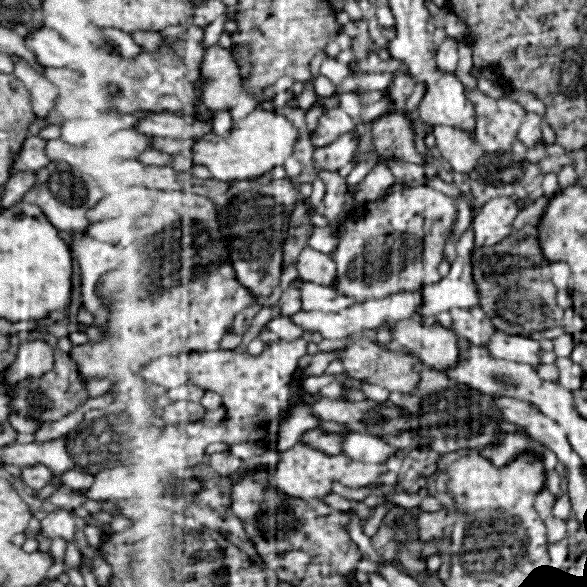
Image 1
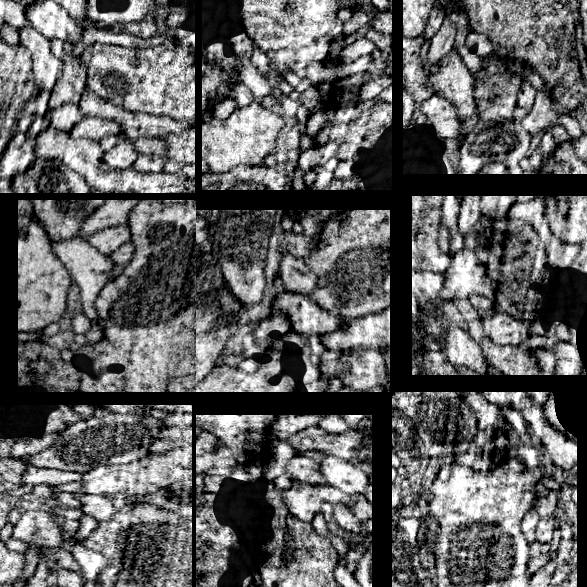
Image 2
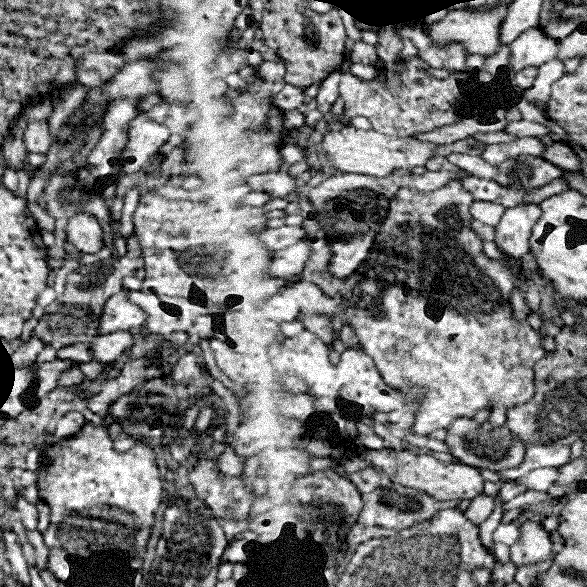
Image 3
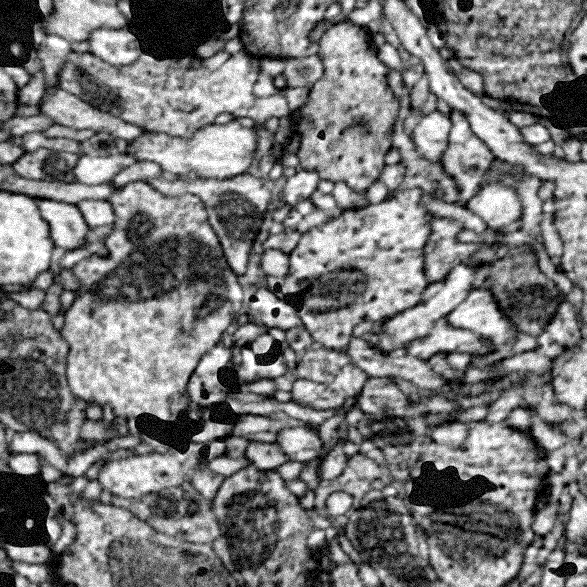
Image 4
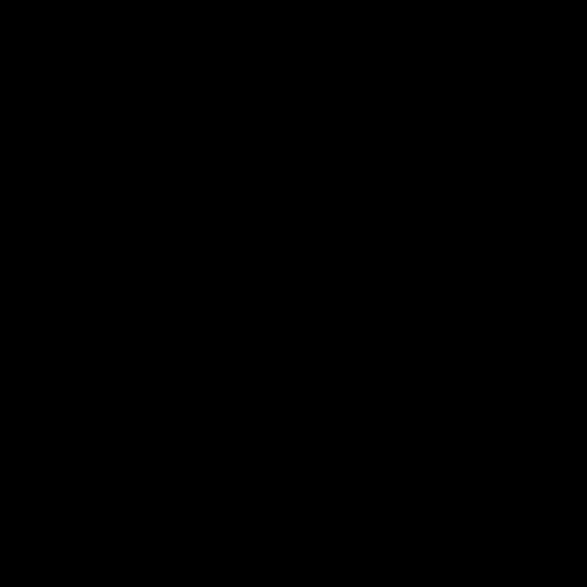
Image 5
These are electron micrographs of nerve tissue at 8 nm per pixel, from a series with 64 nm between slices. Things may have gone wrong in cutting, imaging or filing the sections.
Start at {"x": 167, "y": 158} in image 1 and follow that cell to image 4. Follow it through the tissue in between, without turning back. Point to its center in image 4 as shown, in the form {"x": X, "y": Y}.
{"x": 143, "y": 170}

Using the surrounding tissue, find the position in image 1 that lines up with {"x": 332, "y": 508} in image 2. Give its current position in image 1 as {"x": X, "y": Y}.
{"x": 337, "y": 477}

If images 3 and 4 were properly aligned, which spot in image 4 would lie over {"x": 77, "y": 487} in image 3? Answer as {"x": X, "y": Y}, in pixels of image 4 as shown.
{"x": 505, "y": 487}

